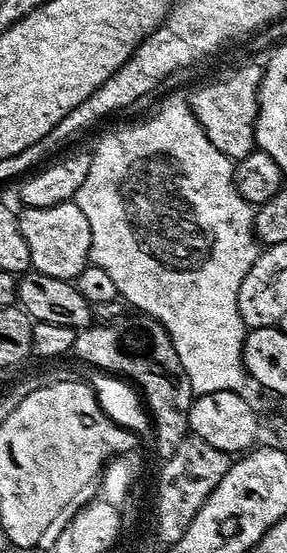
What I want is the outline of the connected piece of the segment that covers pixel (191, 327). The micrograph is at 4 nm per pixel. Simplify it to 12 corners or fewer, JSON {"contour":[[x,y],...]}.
{"contour":[[170,94],[99,140],[90,262],[195,395],[247,381],[260,253],[235,163]]}

